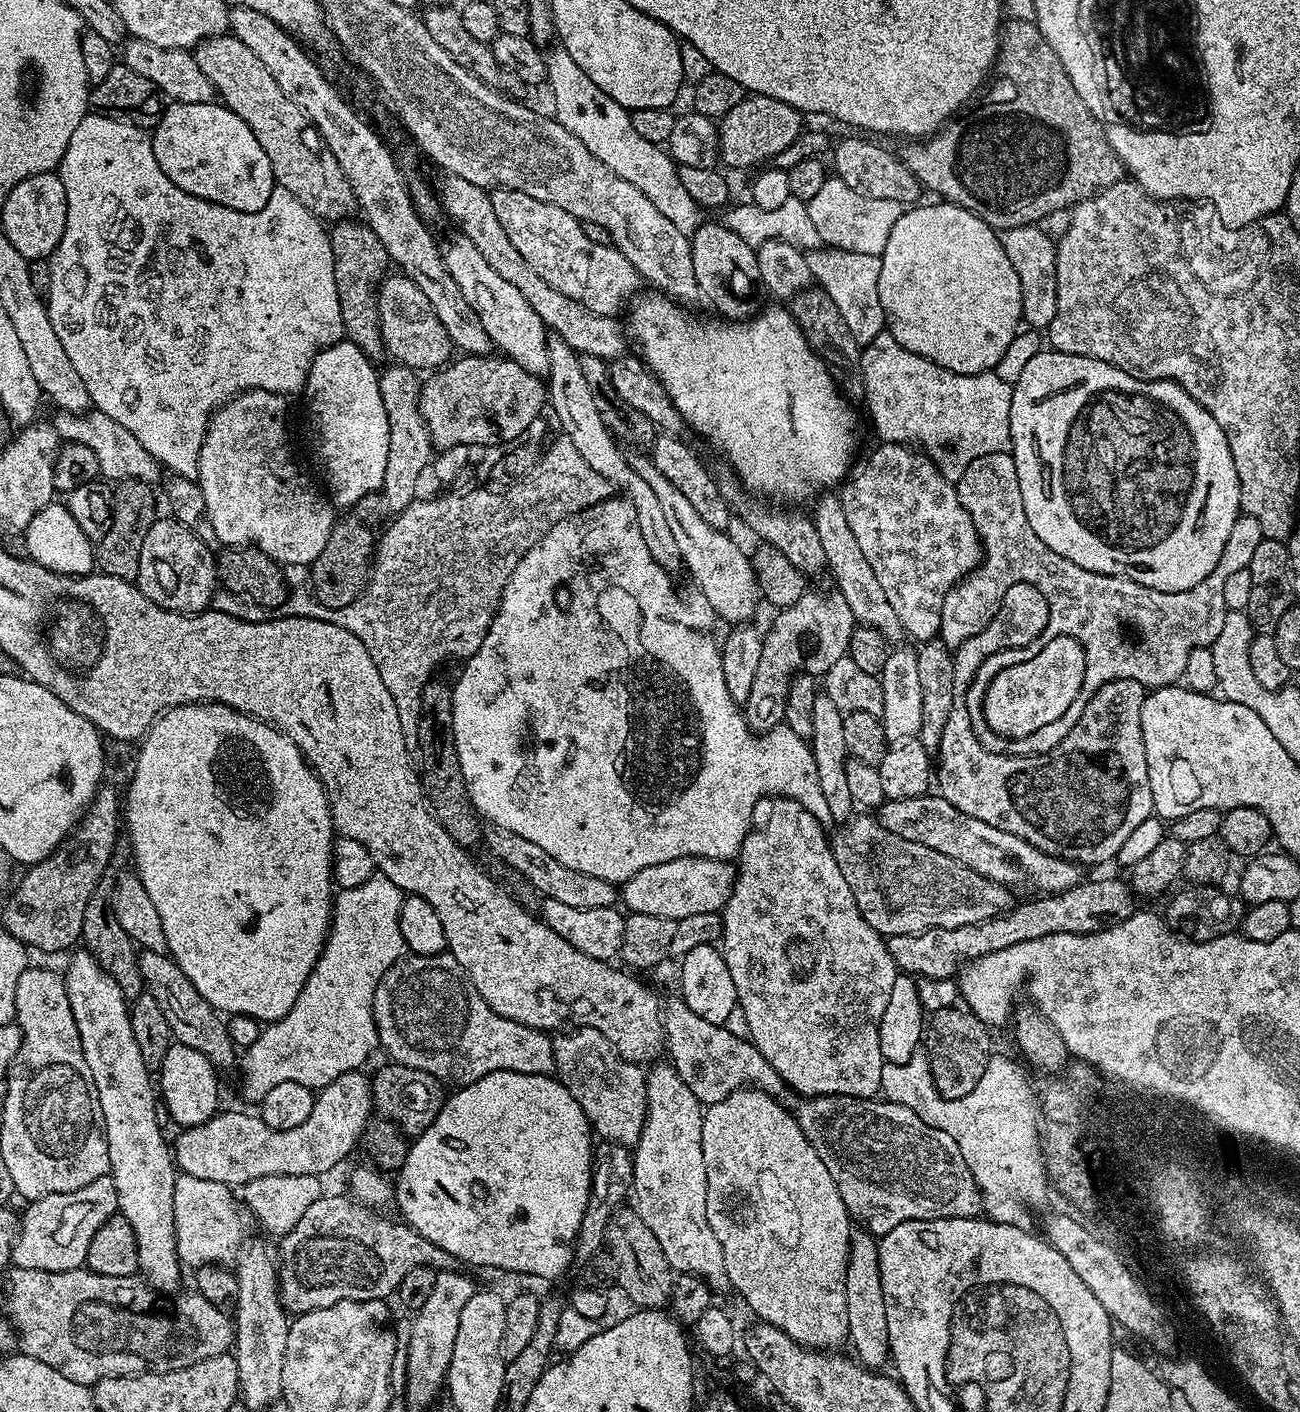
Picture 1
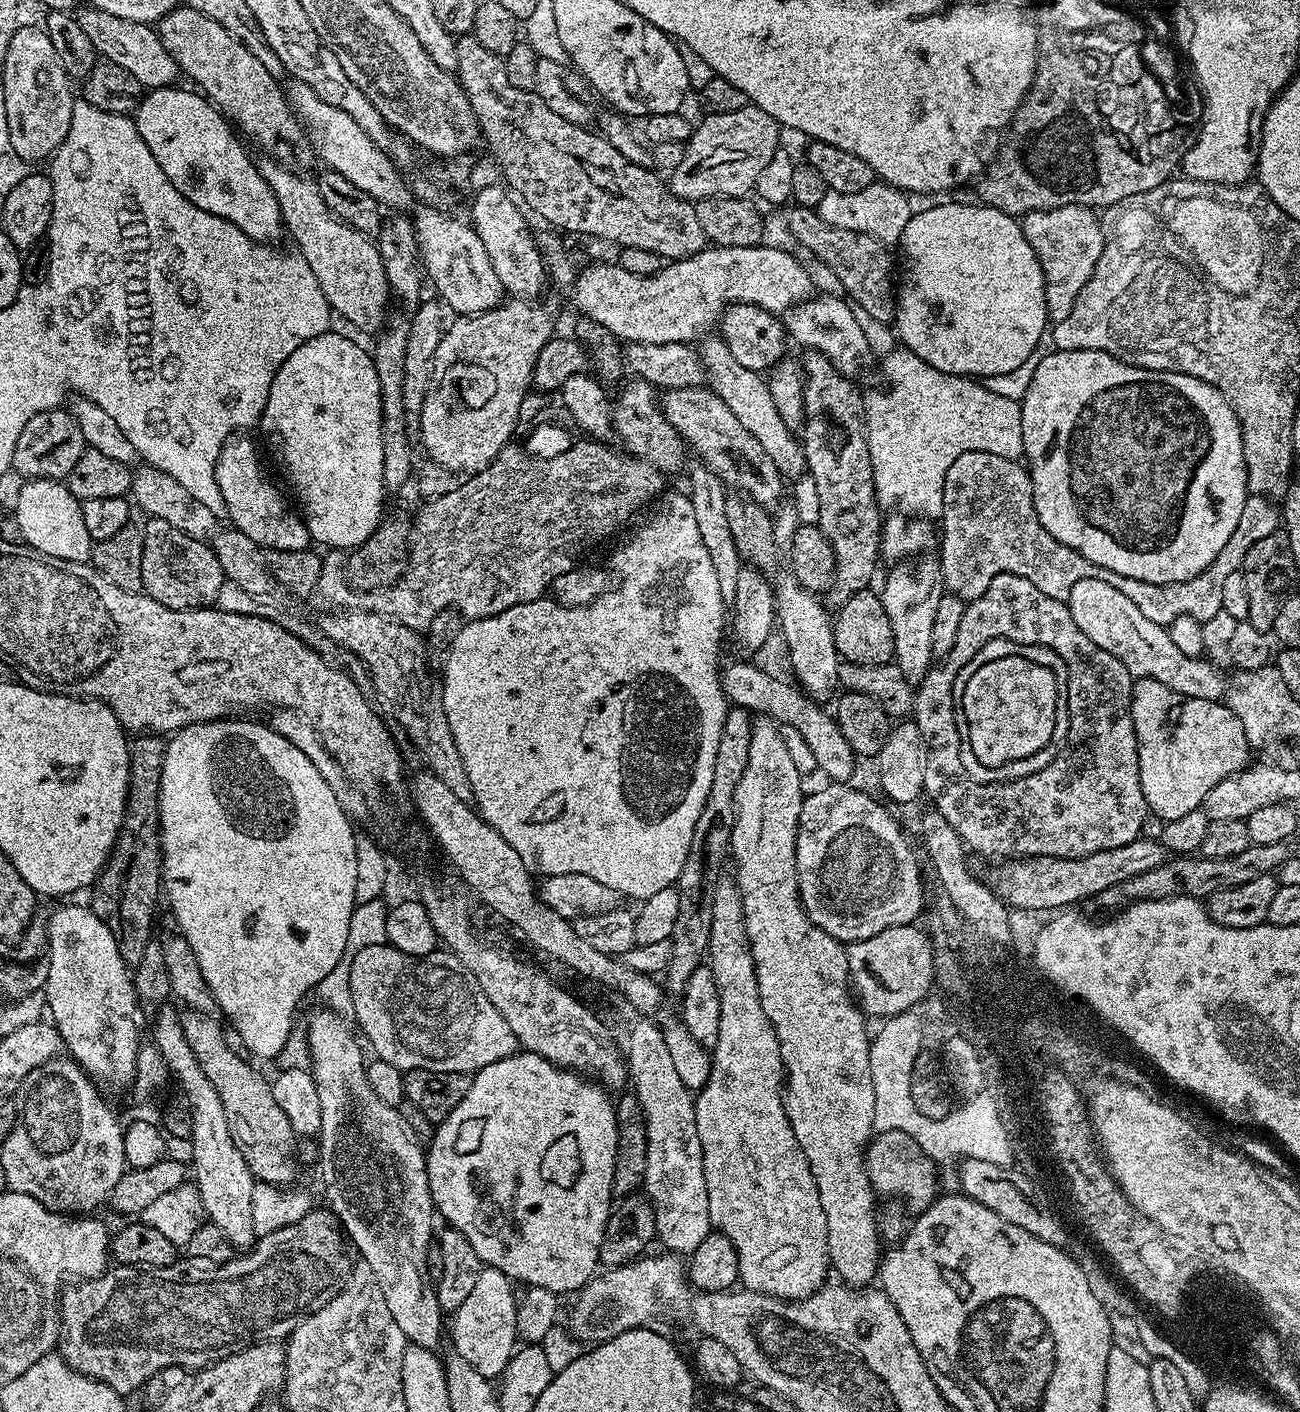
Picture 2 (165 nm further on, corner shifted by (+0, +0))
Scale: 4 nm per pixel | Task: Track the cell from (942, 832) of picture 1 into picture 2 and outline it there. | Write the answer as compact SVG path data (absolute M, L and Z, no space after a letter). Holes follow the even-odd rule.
M1141 838L1126 846L1114 846L1114 850L1098 850L1098 854L1086 854L1082 858L1012 858L996 876L994 889L1008 906L1028 908L1030 911L1047 913L1047 908L1064 910L1076 906L1079 900L1091 901L1102 890L1126 882L1126 878L1138 878L1146 870L1162 866L1166 859L1166 849L1159 840Z

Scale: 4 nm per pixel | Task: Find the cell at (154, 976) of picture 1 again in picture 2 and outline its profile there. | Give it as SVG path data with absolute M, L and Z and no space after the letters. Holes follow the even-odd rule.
M185 1011L180 1016L182 1033L194 1052L194 1057L201 1064L202 1073L217 1090L223 1110L226 1110L226 1122L230 1126L230 1134L234 1138L234 1146L238 1146L238 1154L252 1171L259 1183L273 1186L288 1186L296 1176L296 1164L288 1160L292 1156L292 1140L294 1133L286 1114L274 1102L272 1085L269 1077L263 1076L256 1068L251 1068L239 1051L228 1045L220 1024L215 1015L207 1012Z

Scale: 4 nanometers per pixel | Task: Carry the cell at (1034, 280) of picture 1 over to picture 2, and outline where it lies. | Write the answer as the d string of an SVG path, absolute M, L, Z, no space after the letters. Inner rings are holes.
M1071 204L1054 210L1027 212L1022 218L1022 227L1026 242L1030 244L1030 250L1034 250L1042 268L1049 321L1057 324L1070 314L1070 310L1074 310L1074 302L1078 294L1082 294L1082 286L1090 282L1094 266L1098 266L1098 258L1104 249L1100 216L1091 207Z

